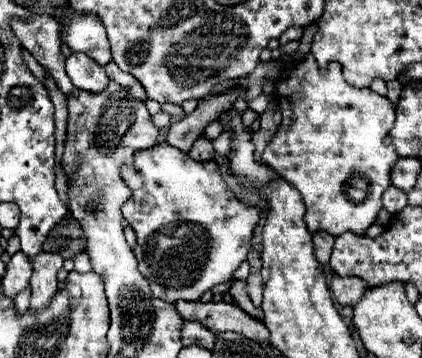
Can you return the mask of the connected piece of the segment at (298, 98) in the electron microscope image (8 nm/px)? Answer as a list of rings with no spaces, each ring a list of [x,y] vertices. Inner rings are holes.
[[[313,54],[295,56],[287,66],[287,78],[279,80],[275,84],[277,104],[281,108],[283,120],[265,146],[261,158],[263,162],[273,168],[287,184],[299,190],[303,202],[305,202],[305,224],[309,232],[325,230],[333,236],[339,236],[343,232],[363,234],[373,222],[377,212],[381,210],[381,194],[391,186],[391,170],[397,162],[397,152],[391,148],[391,144],[383,144],[383,138],[393,126],[395,120],[395,108],[387,96],[375,94],[371,88],[355,88],[343,80],[341,65],[331,61],[327,65],[327,74],[319,74],[317,60]],[[351,178],[365,178],[367,180],[367,198],[363,202],[353,202],[345,192],[343,186]]]

